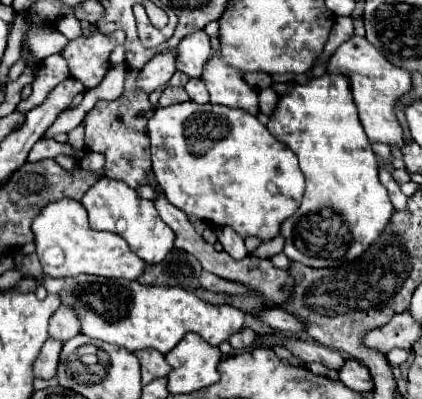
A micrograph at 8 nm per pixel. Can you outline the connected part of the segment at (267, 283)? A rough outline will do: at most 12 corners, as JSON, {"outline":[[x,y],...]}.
{"outline":[[155,174],[155,208],[203,270],[285,302],[293,278],[271,260],[231,258],[195,232],[187,214],[165,198]]}

